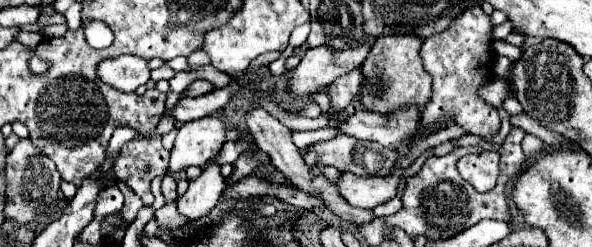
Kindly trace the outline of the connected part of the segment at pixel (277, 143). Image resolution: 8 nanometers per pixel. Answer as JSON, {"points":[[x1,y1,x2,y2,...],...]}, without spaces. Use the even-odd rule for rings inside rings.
{"points":[[260,106,252,108,252,110,246,114,246,124,248,124,248,130,252,132,252,136,254,136,254,140,256,140,256,146,272,156,274,168,280,170,282,174,286,174,286,176,294,182,296,188,306,190,306,192,310,192,310,194,320,194,320,198,326,202,326,206,328,206,330,212,334,212,336,216,340,216,342,220,346,220,346,222,350,222,350,224,354,224,354,226,366,224,366,222,370,222,370,220,376,218,376,216,372,214,372,210,354,208,354,206,350,206,346,200,342,200,338,188,336,188,334,184,330,184,324,176,312,176,310,168,304,164,304,160,302,160,298,148,294,146,294,142,292,142,292,138,290,138,290,130,288,130,284,124,280,124,276,118,272,118,264,108,260,108]]}

